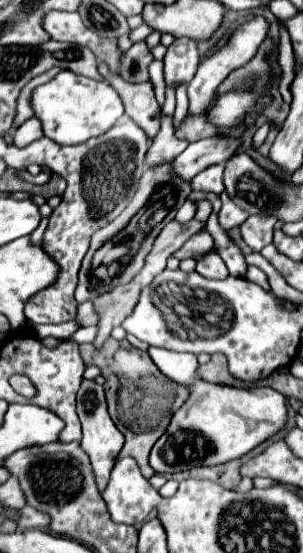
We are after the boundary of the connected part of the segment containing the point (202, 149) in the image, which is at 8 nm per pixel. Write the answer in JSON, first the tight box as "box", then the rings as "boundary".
{"box":[172,137,240,181],"boundary":[[[210,137],[194,141],[178,155],[178,159],[174,157],[172,173],[184,181],[192,181],[192,177],[196,177],[202,169],[216,163],[226,163],[238,145],[240,141],[234,137]]]}

